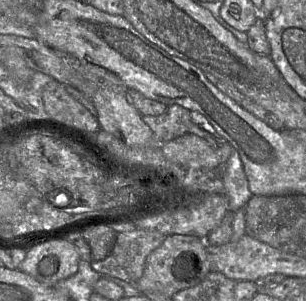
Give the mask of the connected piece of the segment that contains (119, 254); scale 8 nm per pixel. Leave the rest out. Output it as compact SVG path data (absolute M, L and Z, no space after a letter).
M145 229L120 232L111 253L103 260L90 262L91 267L102 276L136 283L144 272L148 255L166 236L169 235Z

